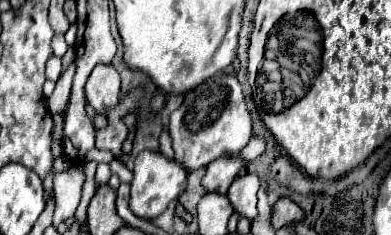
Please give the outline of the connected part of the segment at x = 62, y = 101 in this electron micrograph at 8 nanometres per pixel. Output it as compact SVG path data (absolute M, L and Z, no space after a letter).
M69 64L69 68L65 68L61 72L61 78L55 84L55 90L51 94L51 98L47 100L47 106L51 110L51 114L63 114L69 102L69 92L71 92L71 82L73 82L73 74L75 74L75 66Z

